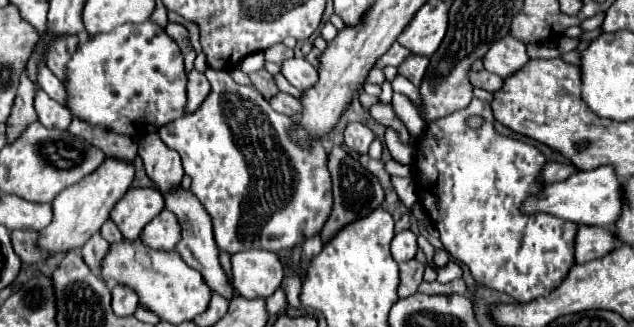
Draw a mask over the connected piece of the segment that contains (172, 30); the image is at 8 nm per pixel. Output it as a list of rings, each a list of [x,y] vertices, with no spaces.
[[[168,24],[166,34],[180,46],[180,52],[182,52],[182,56],[184,56],[184,68],[186,68],[186,72],[190,72],[196,54],[194,54],[194,50],[192,50],[192,46],[190,46],[188,30],[186,30],[184,26],[180,26],[180,24]]]

